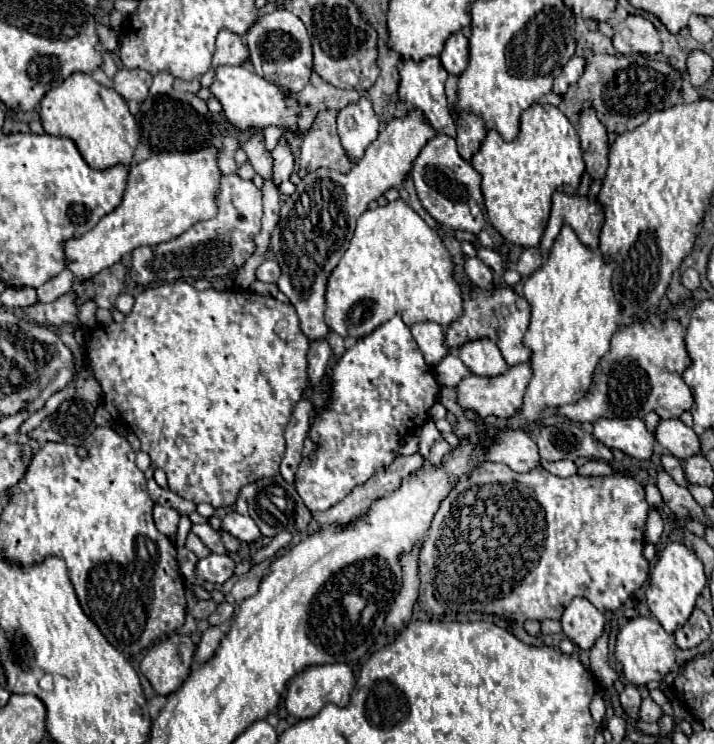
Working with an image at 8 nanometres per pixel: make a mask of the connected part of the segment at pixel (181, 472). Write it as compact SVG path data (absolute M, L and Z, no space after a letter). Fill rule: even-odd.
M179 280L171 284L161 284L161 286L157 284L153 288L145 288L137 296L137 304L133 306L131 314L125 316L123 322L119 324L111 322L107 326L99 326L95 334L91 334L89 338L87 358L95 380L101 384L105 408L109 410L111 402L117 420L123 422L127 430L141 440L141 450L151 456L151 468L161 468L167 474L169 490L183 496L185 500L193 500L195 504L207 502L213 508L221 508L235 504L239 490L243 486L279 474L281 454L285 454L283 428L287 426L293 406L297 404L307 386L307 350L309 350L309 340L301 332L297 322L297 312L291 304L281 304L271 296L253 294L253 306L251 306L251 296L247 292L217 292L217 290L197 292L191 284Z

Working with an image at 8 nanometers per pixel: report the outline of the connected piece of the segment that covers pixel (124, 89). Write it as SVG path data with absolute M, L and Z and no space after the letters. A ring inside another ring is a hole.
M121 68L113 76L113 90L117 90L125 102L129 100L143 102L149 94L149 86L151 86L151 74L145 70Z

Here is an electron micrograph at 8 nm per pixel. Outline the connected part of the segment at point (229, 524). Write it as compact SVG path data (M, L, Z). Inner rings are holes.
M229 512L223 518L223 530L227 530L231 536L235 536L241 542L255 542L261 538L261 532L253 522L253 518L239 512Z

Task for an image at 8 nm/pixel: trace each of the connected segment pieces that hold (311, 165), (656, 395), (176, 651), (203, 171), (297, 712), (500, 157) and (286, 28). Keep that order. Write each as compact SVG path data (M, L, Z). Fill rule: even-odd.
M325 110L317 114L313 126L303 136L299 156L301 168L309 172L315 168L331 168L335 172L347 174L355 166L355 160L351 160L341 146L337 134L337 114L337 110Z
M635 320L623 330L617 330L611 338L611 350L601 358L593 372L593 384L585 398L561 406L559 414L573 422L595 422L601 416L631 418L647 412L657 412L663 420L679 418L693 406L693 394L681 378L683 370L689 366L683 336L685 332L675 320L663 322L661 330L657 330L649 320Z
M173 634L155 644L141 662L141 672L159 696L169 696L181 688L189 676L195 644L189 636Z
M215 146L189 154L163 152L133 164L123 202L111 214L105 214L95 228L79 238L69 238L63 244L67 270L71 270L79 282L91 280L97 272L117 264L135 248L157 246L169 238L177 238L177 234L183 234L193 222L213 218L213 214L217 214L213 198L217 194L219 178L221 172L217 168Z
M319 664L319 666L309 666L301 674L297 674L287 690L285 698L285 708L289 714L293 714L299 720L315 716L325 704L333 702L337 706L347 706L349 694L353 690L355 676L353 670L347 664Z
M533 104L521 114L521 126L515 140L505 142L495 130L487 132L479 152L471 158L481 174L483 198L489 222L511 244L539 246L545 222L549 220L553 192L573 196L585 172L579 136L565 114L551 104Z
M273 8L271 12L257 18L245 38L249 46L249 60L261 78L281 86L289 94L297 94L299 90L303 90L311 76L313 54L305 24L293 12L285 8Z

